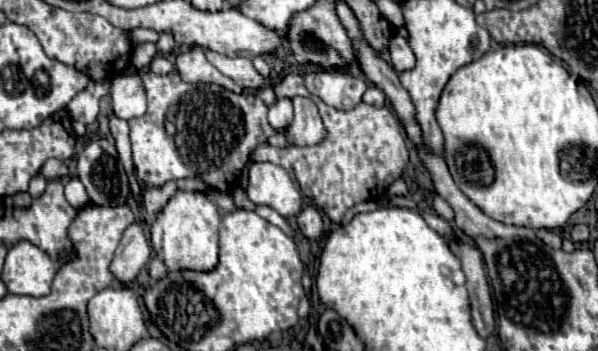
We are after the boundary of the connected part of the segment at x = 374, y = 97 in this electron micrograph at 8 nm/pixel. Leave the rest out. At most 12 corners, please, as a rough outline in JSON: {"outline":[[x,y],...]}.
{"outline":[[370,86],[362,98],[366,104],[384,106],[386,96]]}

